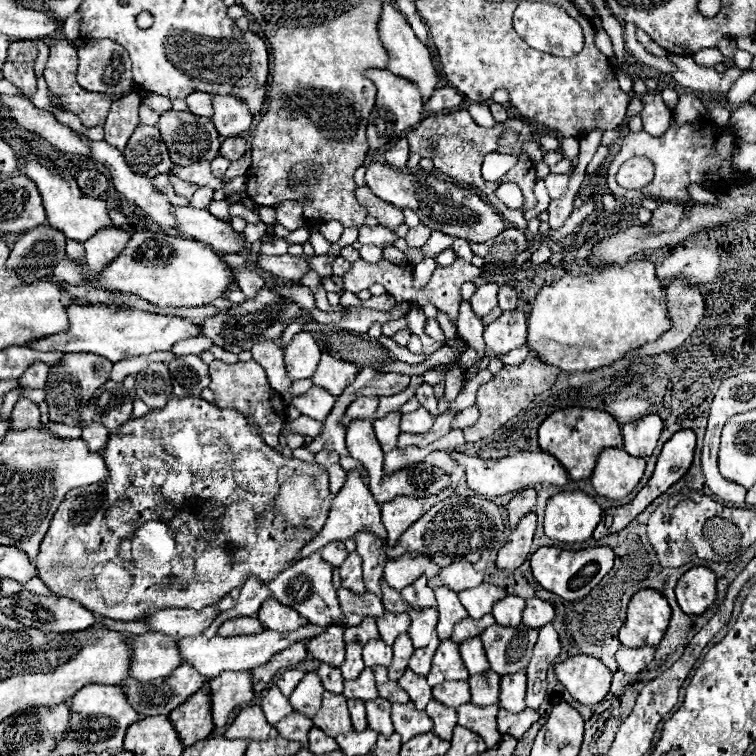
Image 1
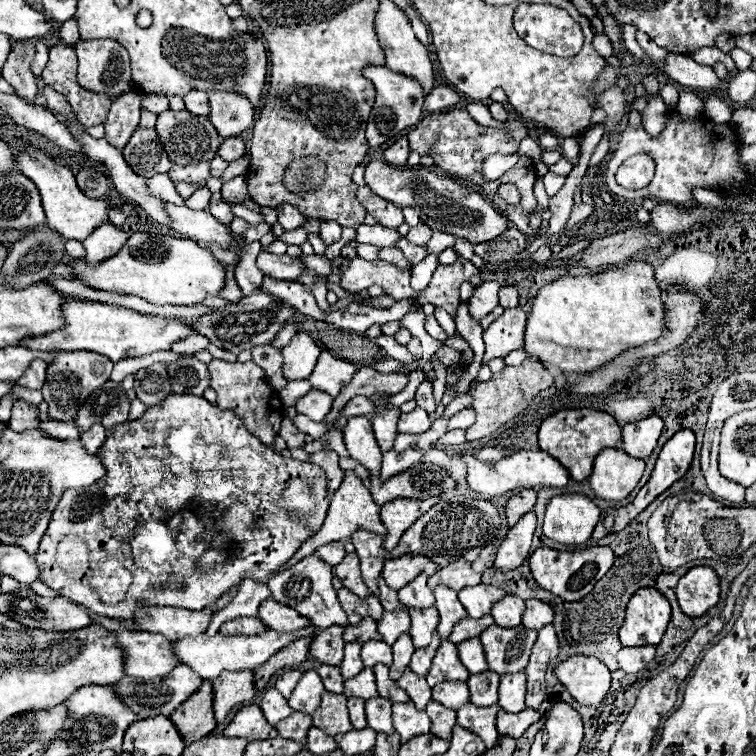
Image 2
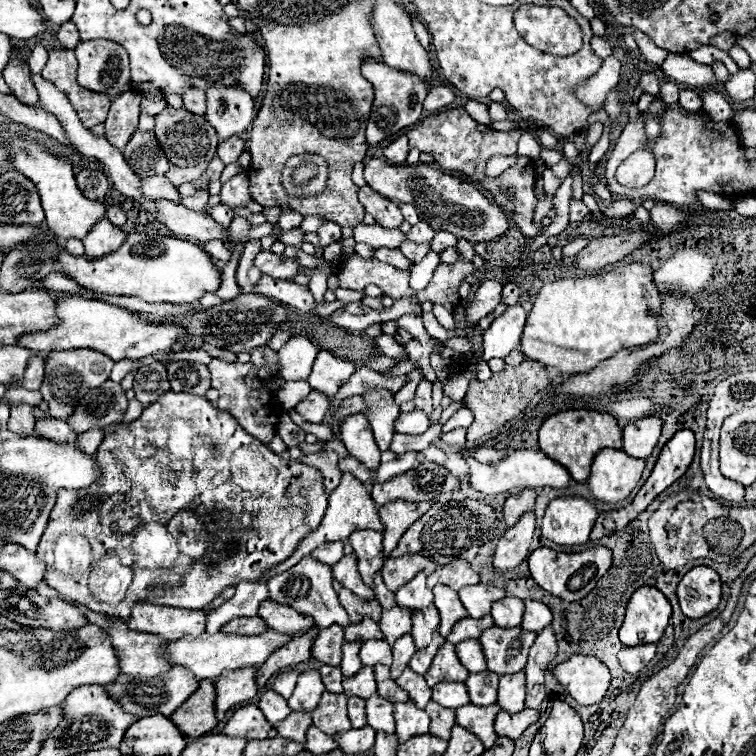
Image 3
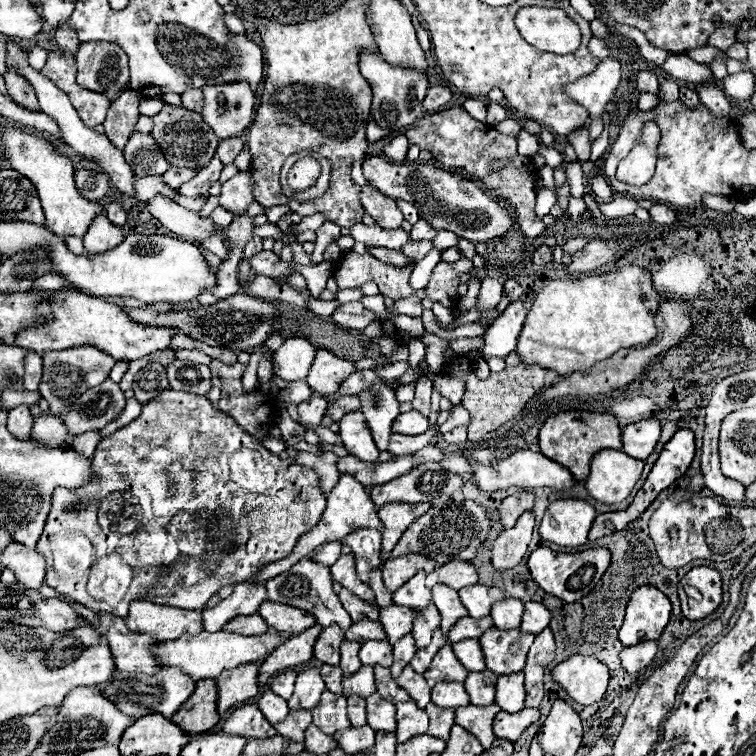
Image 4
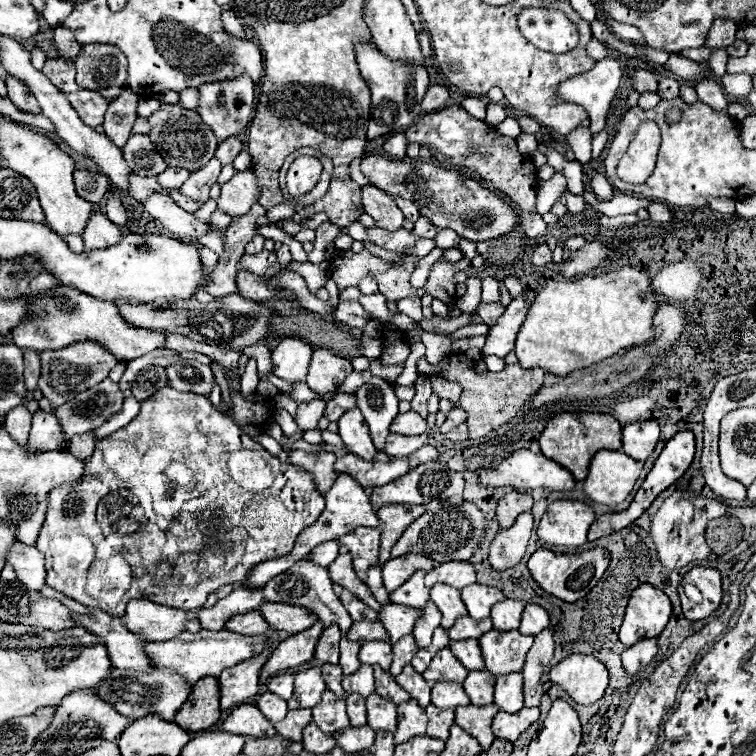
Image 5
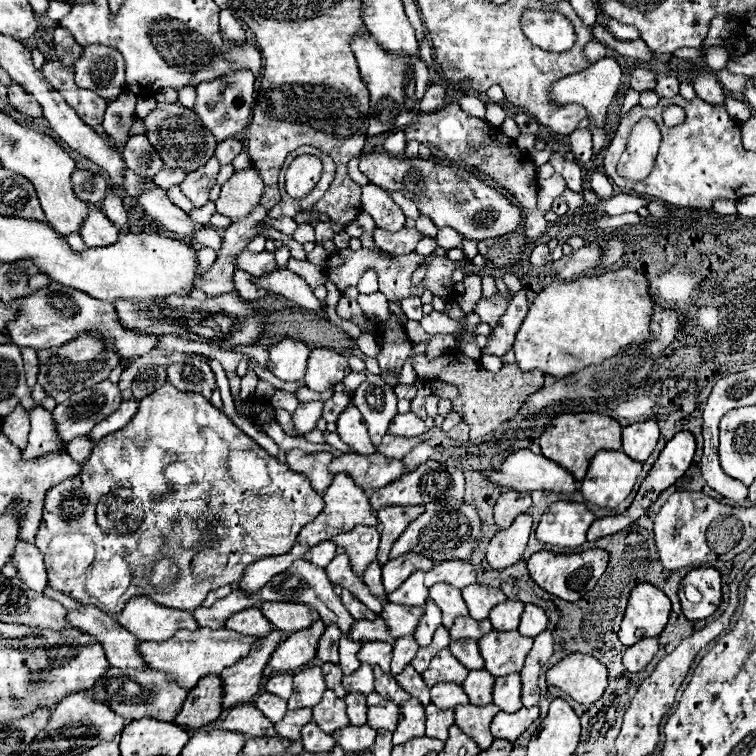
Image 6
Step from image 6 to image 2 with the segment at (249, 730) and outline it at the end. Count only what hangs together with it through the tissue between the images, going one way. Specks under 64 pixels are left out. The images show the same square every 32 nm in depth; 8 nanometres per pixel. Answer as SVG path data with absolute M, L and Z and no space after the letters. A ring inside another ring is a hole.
M252 704L252 706L244 706L234 716L234 720L226 726L224 736L246 738L248 742L252 742L252 740L270 740L270 738L276 738L278 734L274 726L268 726L268 722L264 722L264 714L260 706Z

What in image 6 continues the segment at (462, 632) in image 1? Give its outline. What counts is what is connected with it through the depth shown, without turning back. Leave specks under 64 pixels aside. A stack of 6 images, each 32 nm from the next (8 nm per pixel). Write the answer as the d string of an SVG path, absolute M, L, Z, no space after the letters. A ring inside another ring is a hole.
M456 618L454 626L450 628L450 638L452 640L462 640L462 638L474 638L480 640L484 634L488 634L492 630L490 620L486 618L484 622L476 622L474 618Z

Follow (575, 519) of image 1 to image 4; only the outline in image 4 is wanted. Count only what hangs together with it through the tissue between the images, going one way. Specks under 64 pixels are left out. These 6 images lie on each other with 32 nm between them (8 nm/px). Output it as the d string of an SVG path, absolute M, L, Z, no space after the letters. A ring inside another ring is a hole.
M580 498L554 500L546 508L540 536L558 546L580 546L588 542L588 532L596 520L596 508Z

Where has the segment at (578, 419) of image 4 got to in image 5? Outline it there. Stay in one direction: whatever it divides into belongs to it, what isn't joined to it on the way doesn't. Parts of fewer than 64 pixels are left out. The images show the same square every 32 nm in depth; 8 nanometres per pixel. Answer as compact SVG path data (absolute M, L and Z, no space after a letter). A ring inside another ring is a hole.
M564 412L550 418L538 438L542 454L572 472L576 480L584 480L588 474L590 460L600 450L620 450L622 448L622 428L618 420L610 414L594 412Z

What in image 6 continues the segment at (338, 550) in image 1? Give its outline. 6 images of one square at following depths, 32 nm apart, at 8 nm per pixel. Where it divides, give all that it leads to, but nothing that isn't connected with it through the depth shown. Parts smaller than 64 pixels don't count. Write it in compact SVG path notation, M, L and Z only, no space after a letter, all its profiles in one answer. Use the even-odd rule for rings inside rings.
M320 542L318 546L314 546L308 554L304 554L304 560L308 560L308 562L312 562L312 564L316 564L316 566L322 566L322 568L326 568L330 562L332 562L332 558L336 556L336 544L334 542Z

